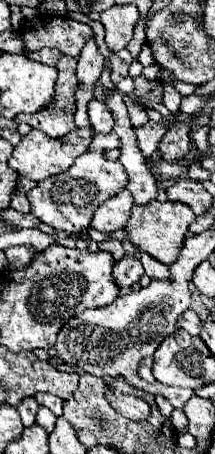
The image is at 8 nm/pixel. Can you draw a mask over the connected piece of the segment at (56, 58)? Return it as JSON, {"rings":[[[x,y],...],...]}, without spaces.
{"rings":[[[44,48],[44,50],[36,50],[32,54],[26,52],[26,56],[34,62],[42,62],[42,64],[50,64],[58,70],[58,78],[55,83],[55,93],[52,101],[52,106],[46,106],[44,110],[38,110],[36,114],[26,114],[22,116],[22,120],[36,128],[36,130],[42,130],[44,134],[48,134],[50,138],[62,138],[66,136],[68,132],[72,132],[76,128],[74,124],[74,112],[76,112],[76,100],[74,100],[74,94],[76,94],[76,58],[70,58],[66,54],[62,54],[60,50],[52,50],[52,48]]]}

